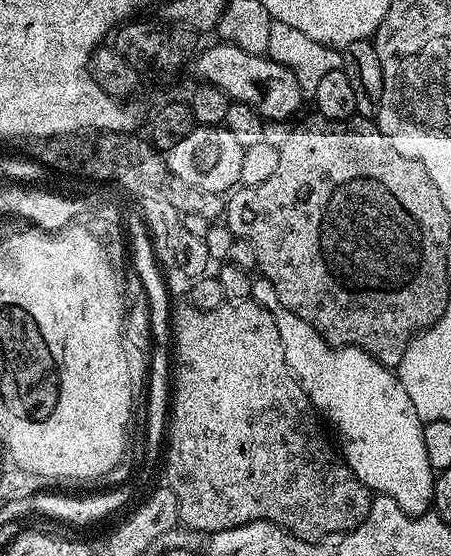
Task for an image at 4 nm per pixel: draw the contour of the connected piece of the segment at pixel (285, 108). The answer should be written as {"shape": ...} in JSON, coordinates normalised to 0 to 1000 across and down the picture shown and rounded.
{"shape":[[[481,76],[481,81],[463,85],[437,108],[437,129],[452,142],[452,149],[488,160],[514,182],[548,187],[552,192],[570,196],[572,207],[585,214],[605,219],[634,218],[636,209],[650,209],[659,201],[659,192],[667,187],[672,167],[663,147],[654,147],[654,133],[645,133],[645,126],[636,126],[636,119],[619,119],[619,112],[610,112],[594,101],[574,101],[548,97],[543,90],[530,85],[512,83],[497,76]]]}

